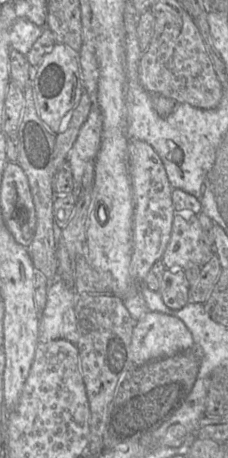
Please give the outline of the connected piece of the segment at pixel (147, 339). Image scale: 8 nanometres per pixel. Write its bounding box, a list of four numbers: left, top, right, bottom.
[130,311,195,366]

